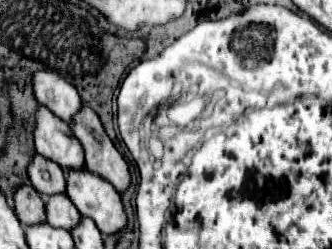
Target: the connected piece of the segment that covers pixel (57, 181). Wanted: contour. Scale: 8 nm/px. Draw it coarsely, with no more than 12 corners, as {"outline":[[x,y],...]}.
{"outline":[[40,154],[28,178],[40,194],[66,190],[64,170]]}

